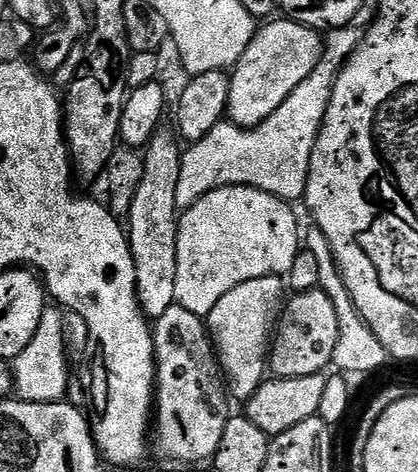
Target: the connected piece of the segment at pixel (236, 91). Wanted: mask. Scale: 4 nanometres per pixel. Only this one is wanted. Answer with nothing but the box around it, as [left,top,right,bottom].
[226,17,324,129]

